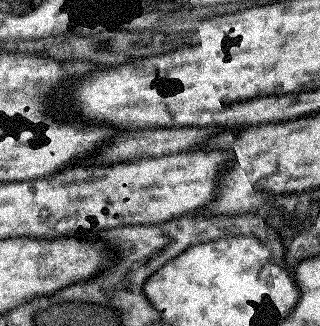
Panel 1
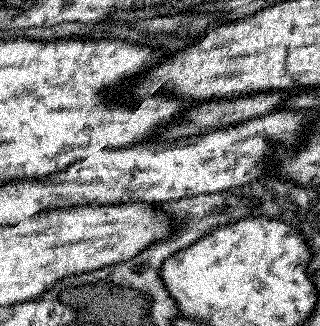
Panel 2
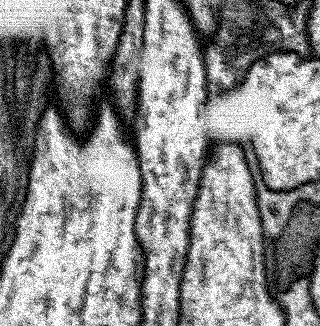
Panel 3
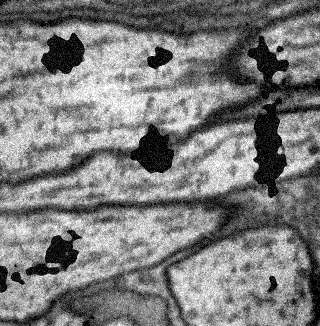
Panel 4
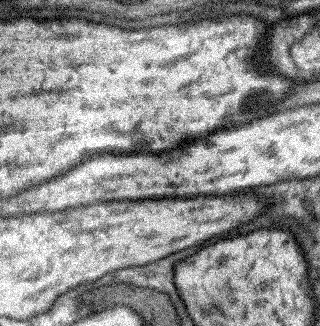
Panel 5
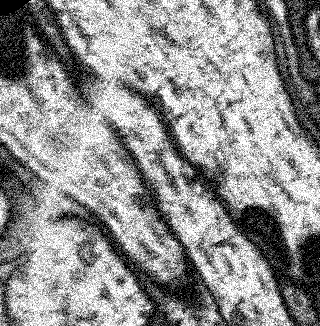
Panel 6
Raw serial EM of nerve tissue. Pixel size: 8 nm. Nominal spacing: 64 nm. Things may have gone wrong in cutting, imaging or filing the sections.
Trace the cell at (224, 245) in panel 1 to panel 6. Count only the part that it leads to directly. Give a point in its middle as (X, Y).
(77, 303)

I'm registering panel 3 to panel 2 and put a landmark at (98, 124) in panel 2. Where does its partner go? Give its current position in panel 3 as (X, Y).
(106, 197)

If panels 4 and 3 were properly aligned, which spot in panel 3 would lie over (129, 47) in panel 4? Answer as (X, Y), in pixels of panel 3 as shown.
(47, 173)

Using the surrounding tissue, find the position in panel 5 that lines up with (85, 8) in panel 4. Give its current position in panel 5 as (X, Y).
(82, 13)

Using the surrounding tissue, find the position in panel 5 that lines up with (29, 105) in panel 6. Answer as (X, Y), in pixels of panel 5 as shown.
(48, 256)

